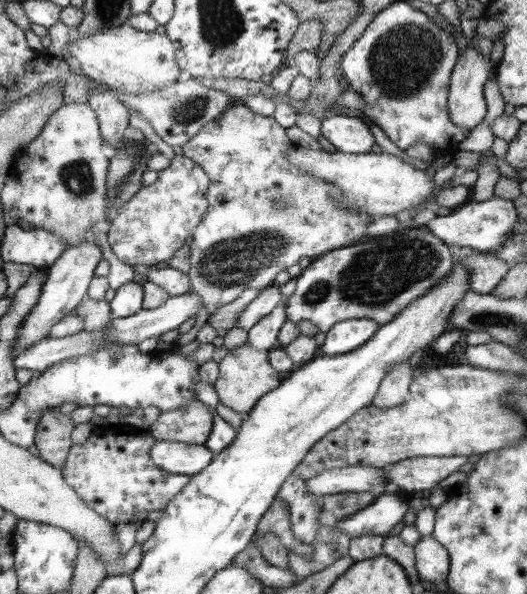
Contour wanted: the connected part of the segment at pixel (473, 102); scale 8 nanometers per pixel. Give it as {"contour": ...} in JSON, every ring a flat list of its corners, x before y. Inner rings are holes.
{"contour":[[468,45,467,49,461,52,458,56,456,65,453,67,452,75,450,76,450,89,448,90,447,110,453,124,473,130,479,126,485,118,487,105,483,95,483,86,489,80,489,70,493,67,489,57,479,53,477,49]]}

